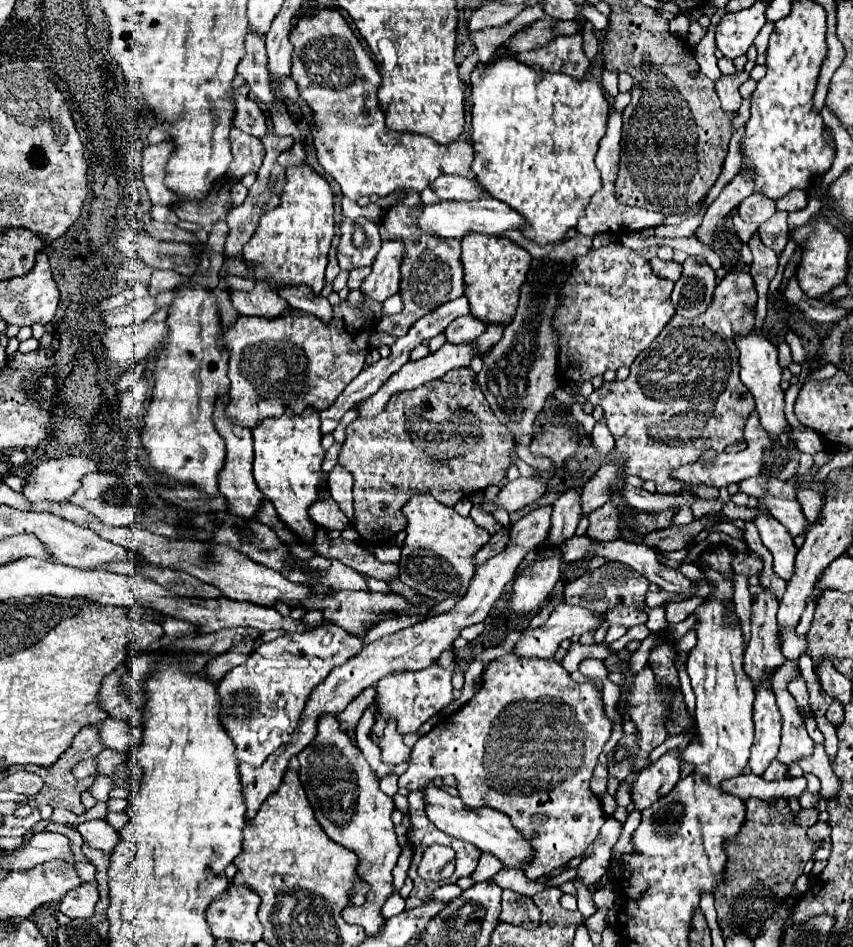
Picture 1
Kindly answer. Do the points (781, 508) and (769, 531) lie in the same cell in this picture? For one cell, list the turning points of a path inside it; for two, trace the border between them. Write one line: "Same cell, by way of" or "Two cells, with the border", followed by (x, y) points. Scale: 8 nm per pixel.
Two cells, with the border (758, 502), (763, 502), (767, 505), (769, 511), (771, 511), (771, 513), (788, 529), (788, 532), (793, 536), (793, 538)

